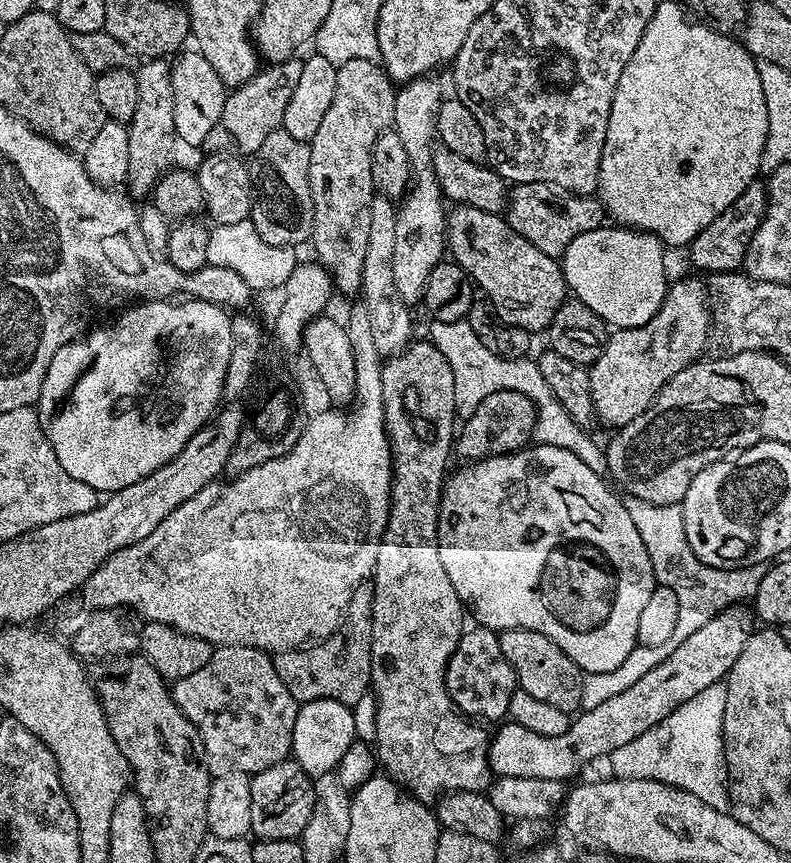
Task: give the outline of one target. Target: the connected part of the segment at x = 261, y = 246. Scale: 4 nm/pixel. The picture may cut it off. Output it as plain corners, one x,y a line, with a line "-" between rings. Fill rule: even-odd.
251,219
234,222
233,224
215,225
209,231
208,245
206,246
206,258
209,264
226,266
226,270
234,270
234,274
238,274
238,278
242,278
242,282
246,282
249,288
257,293
264,292
267,288
283,289
284,284
290,278
290,274
294,274
296,269
298,263
296,254
298,254
296,248
270,246
270,242
262,242
262,238
258,238
258,230
254,230

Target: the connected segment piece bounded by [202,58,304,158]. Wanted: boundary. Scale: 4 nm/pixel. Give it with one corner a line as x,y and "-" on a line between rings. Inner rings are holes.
293,58
277,64
261,67
256,75
244,84
231,89
225,95
222,106
222,118
214,122
214,130
206,134
202,148
205,153
218,156
239,156
250,158
284,123
286,106
294,95
294,86
302,75
303,59

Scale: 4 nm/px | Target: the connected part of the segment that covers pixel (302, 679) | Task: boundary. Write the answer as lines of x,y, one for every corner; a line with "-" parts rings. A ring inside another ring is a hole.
365,582
354,590
348,611
336,631
322,642
295,650
277,652
272,656
274,670
296,701
336,699
349,706
369,695
372,686
372,584

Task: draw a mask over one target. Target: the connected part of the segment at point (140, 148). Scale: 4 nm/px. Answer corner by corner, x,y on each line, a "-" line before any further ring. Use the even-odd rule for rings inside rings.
148,58
135,69
138,102
134,102
134,114
126,127
130,138
130,166
126,188
133,197
151,197
153,188
161,176
173,167
172,155
178,149
174,126
174,86
172,66
164,58

